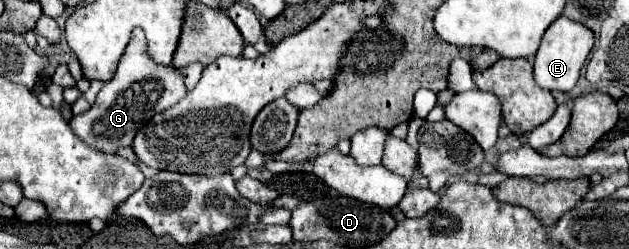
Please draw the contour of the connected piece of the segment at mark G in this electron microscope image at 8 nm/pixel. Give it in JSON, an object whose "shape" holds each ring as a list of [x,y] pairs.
{"shape":[[[133,32],[133,38],[125,54],[121,56],[113,80],[103,84],[91,110],[71,118],[71,130],[89,148],[95,148],[105,154],[117,154],[119,148],[133,144],[135,134],[149,122],[149,118],[177,104],[187,94],[183,74],[173,66],[161,66],[153,62],[153,58],[149,58],[149,54],[145,52],[145,36],[141,32]]]}

